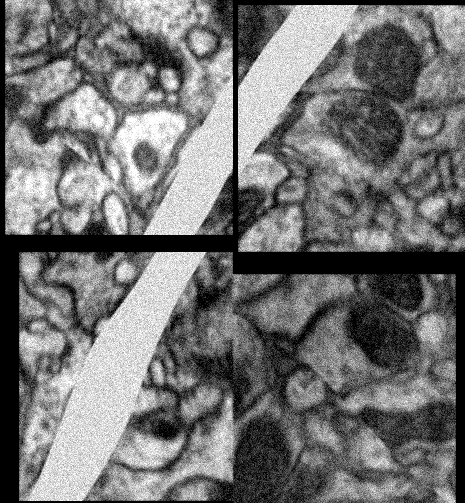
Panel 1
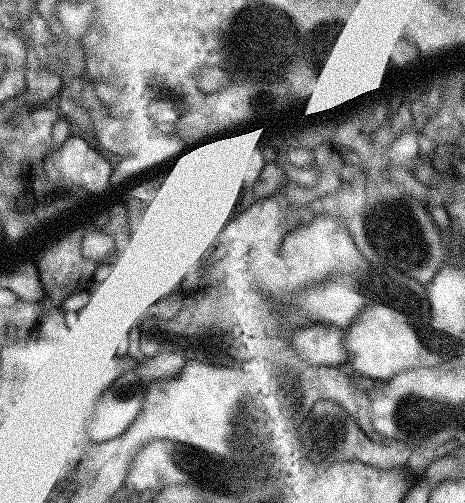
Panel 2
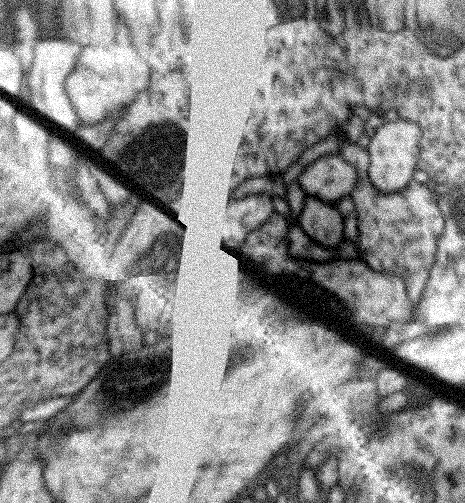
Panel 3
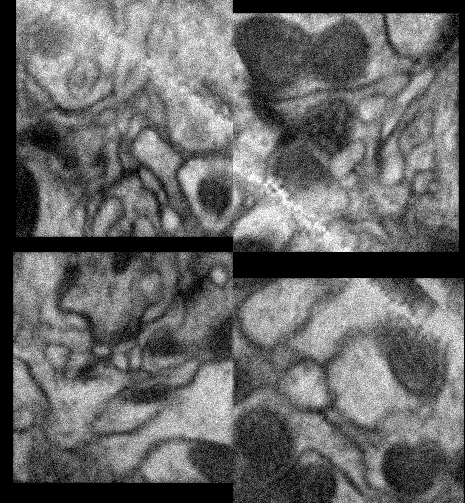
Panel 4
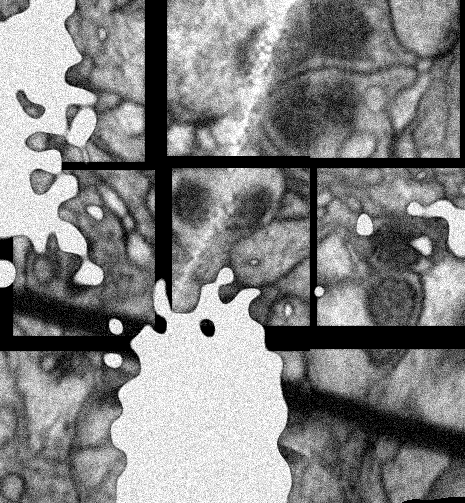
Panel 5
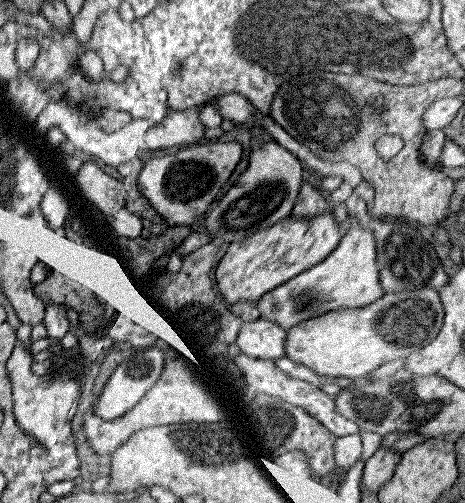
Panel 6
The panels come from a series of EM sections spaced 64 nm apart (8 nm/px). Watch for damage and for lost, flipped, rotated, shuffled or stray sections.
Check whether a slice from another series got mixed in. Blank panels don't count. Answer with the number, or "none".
3

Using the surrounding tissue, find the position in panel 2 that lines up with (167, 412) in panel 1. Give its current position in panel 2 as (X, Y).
(125, 377)

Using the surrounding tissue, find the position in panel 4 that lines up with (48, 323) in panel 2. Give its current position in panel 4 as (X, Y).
(98, 366)

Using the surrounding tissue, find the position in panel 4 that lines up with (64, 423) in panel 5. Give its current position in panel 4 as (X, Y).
(94, 413)

